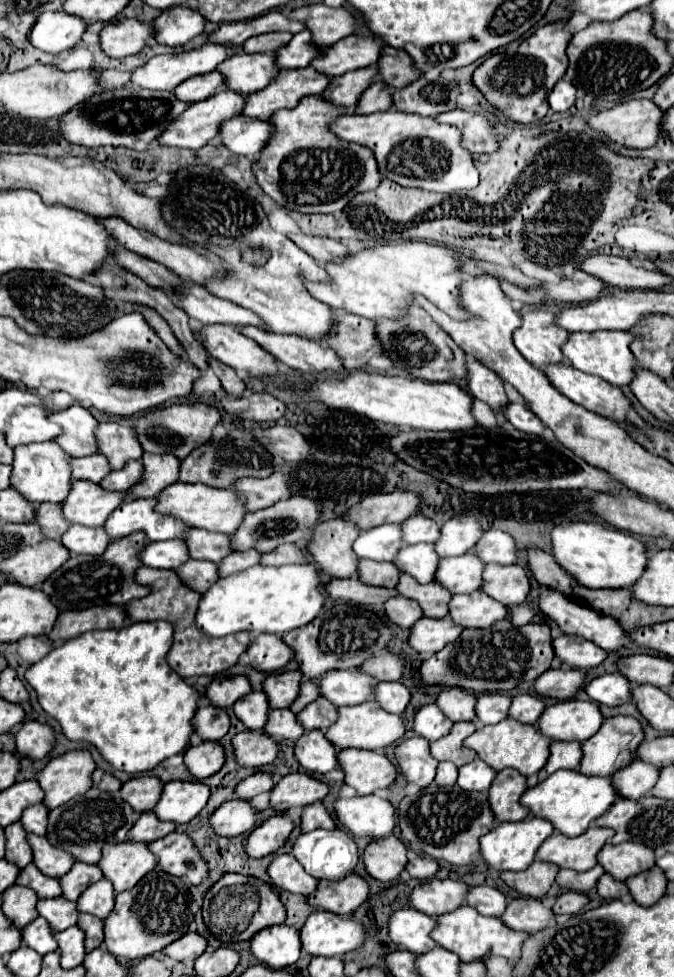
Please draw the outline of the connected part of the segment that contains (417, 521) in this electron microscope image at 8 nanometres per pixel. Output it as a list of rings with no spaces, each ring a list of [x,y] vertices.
[[[414,514],[410,516],[410,520],[402,522],[402,540],[406,544],[434,542],[438,540],[438,534],[440,534],[440,526],[422,514]]]

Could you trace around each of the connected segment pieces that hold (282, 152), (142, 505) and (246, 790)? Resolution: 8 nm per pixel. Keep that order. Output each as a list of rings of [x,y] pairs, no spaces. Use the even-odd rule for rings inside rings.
[[[304,96],[296,108],[282,108],[270,116],[274,132],[266,148],[262,148],[260,158],[252,164],[252,172],[258,186],[282,208],[306,214],[330,214],[342,210],[356,194],[378,188],[382,176],[374,154],[360,144],[338,140],[328,130],[328,122],[344,112],[346,108],[336,108],[322,98]]]
[[[136,498],[122,502],[106,520],[104,530],[110,538],[122,538],[136,530],[146,534],[148,542],[182,538],[188,526],[172,516],[162,516],[154,510],[156,498]]]
[[[256,772],[254,776],[248,776],[246,780],[242,780],[242,784],[238,784],[238,788],[234,790],[234,796],[240,800],[250,800],[260,792],[270,792],[272,786],[274,786],[274,782],[272,782],[270,774]]]

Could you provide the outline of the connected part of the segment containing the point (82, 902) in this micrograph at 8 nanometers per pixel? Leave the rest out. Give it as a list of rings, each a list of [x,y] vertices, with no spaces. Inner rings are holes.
[[[102,878],[102,880],[90,884],[82,892],[82,896],[76,902],[76,908],[78,908],[78,912],[88,912],[88,914],[104,920],[114,908],[114,898],[116,898],[116,894],[114,894],[110,880]]]

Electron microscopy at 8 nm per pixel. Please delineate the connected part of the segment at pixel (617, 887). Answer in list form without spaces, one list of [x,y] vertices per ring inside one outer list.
[[[608,874],[600,876],[600,880],[598,880],[596,888],[598,888],[598,894],[600,894],[604,900],[624,898],[624,896],[628,894],[628,888],[626,888],[626,884],[624,884],[624,882],[618,882],[618,880],[614,880],[614,878],[612,878],[612,876],[608,876]]]

